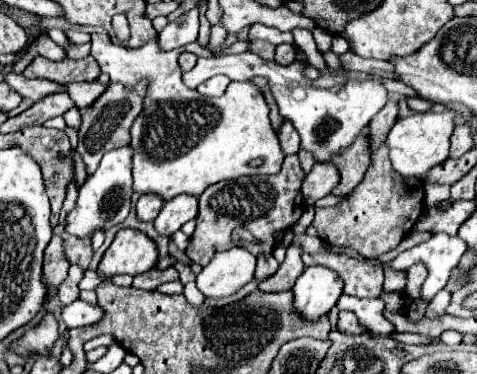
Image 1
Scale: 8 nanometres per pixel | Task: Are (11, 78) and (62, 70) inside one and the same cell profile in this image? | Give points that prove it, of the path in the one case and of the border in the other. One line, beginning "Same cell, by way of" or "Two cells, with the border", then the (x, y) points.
Two cells, with the border (22, 74), (25, 77), (31, 79), (48, 79), (49, 81), (60, 83), (61, 85), (65, 86)

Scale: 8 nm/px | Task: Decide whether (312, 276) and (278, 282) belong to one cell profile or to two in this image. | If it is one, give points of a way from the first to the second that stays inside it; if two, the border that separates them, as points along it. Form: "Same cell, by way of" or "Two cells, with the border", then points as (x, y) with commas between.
Two cells, with the border (292, 290), (295, 286), (295, 283), (297, 282), (297, 279), (301, 276), (301, 273), (303, 273), (303, 271), (306, 268)

